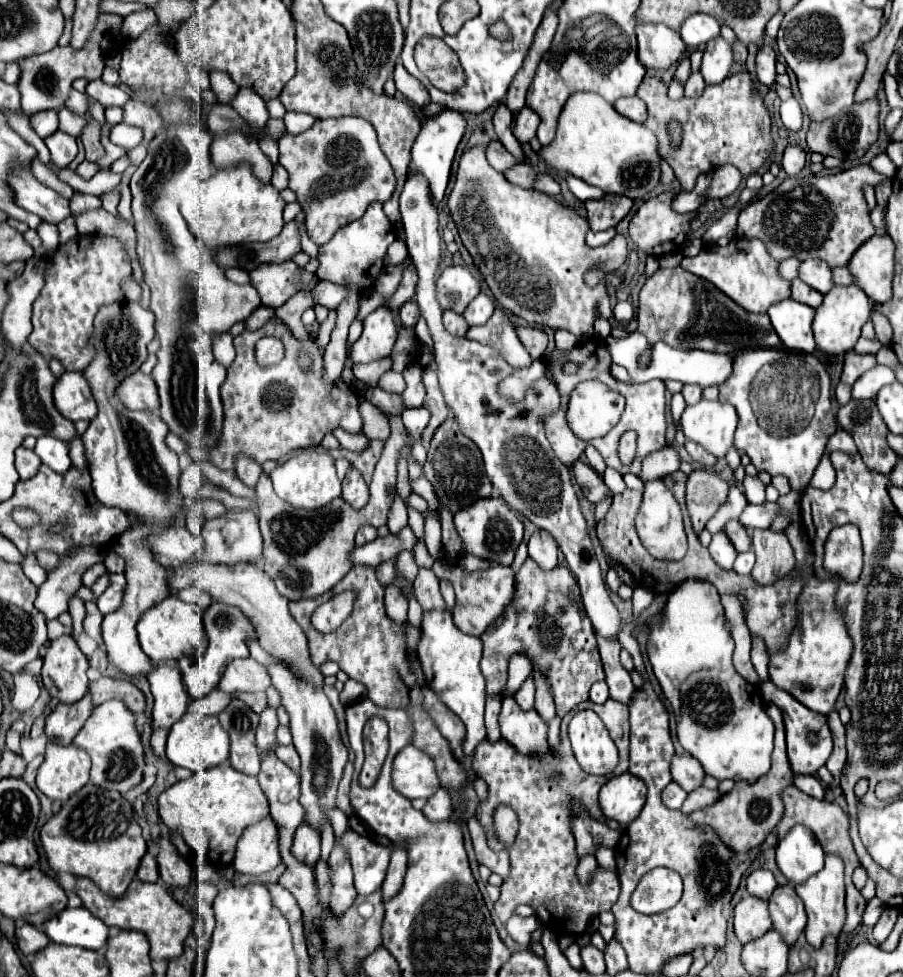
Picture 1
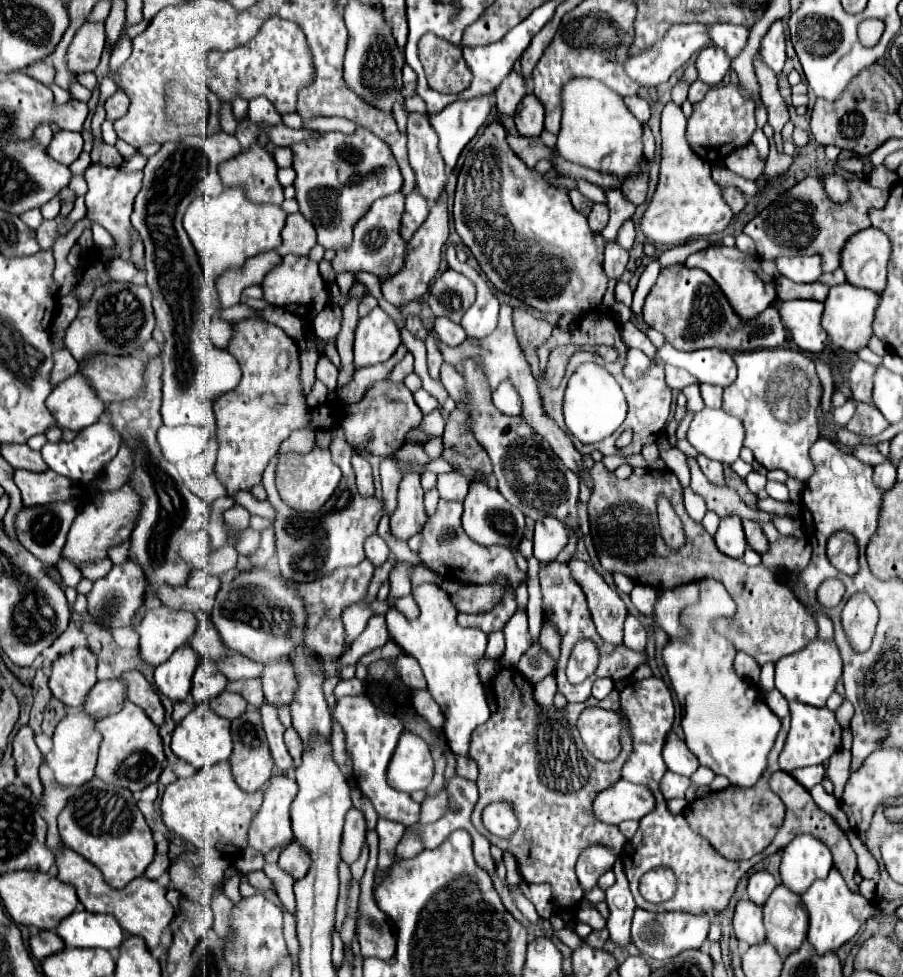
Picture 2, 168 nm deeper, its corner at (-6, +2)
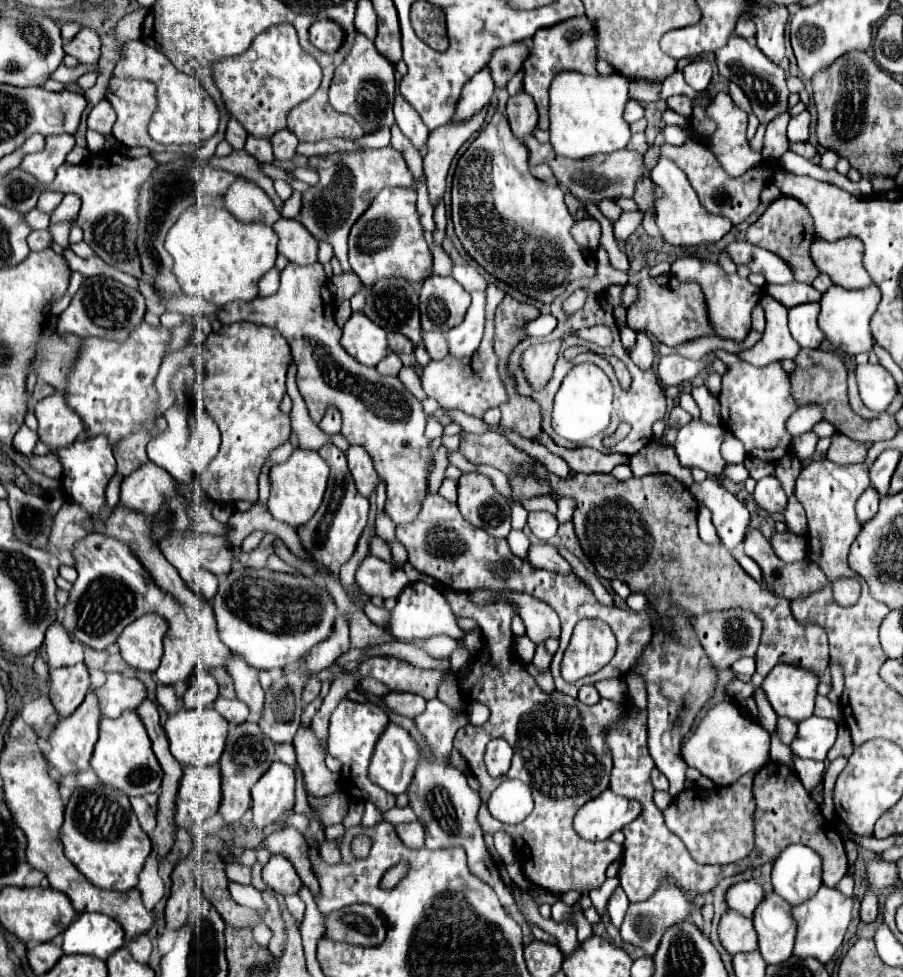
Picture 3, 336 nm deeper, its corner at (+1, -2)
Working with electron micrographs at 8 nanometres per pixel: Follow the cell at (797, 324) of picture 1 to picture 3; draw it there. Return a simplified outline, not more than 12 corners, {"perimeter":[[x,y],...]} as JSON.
{"perimeter":[[819,304],[789,308],[789,330],[801,348],[825,338],[817,326]]}

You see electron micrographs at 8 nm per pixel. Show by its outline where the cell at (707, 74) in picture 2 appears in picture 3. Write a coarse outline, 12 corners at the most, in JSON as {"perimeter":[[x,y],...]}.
{"perimeter":[[693,60],[683,68],[687,84],[703,92],[713,76],[709,60]]}

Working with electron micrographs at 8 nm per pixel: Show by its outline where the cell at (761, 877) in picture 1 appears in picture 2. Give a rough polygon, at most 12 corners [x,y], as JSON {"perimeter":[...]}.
{"perimeter":[[770,872],[750,876],[746,892],[754,904],[762,906],[776,888]]}

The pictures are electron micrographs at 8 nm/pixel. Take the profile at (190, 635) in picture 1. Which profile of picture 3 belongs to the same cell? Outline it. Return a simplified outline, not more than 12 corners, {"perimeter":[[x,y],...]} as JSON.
{"perimeter":[[147,614],[117,638],[123,660],[155,672],[167,620]]}

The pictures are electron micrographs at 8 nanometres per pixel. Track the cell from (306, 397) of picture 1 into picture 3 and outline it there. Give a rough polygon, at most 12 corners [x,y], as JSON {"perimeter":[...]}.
{"perimeter":[[269,326],[211,332],[205,410],[221,430],[213,502],[257,502],[291,350]]}

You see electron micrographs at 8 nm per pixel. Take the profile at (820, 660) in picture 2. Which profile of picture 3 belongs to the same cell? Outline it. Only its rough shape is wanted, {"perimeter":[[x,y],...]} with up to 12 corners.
{"perimeter":[[777,664],[761,684],[777,716],[813,716],[817,674]]}

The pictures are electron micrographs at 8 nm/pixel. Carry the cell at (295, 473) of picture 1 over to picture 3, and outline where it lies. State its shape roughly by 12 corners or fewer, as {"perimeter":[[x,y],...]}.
{"perimeter":[[297,448],[275,464],[269,512],[293,528],[323,500],[329,466]]}

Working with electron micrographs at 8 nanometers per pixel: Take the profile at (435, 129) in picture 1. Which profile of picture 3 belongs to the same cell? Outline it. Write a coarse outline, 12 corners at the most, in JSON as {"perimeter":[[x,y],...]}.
{"perimeter":[[489,70],[475,74],[461,92],[451,122],[463,122],[489,106]]}

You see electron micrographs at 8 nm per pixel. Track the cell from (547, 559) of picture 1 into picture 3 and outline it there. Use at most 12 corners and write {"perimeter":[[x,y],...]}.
{"perimeter":[[529,512],[527,524],[541,542],[557,534],[557,518]]}

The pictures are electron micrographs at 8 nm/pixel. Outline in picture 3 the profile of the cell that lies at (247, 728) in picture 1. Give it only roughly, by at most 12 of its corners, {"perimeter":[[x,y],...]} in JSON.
{"perimeter":[[253,720],[231,726],[219,814],[239,822],[271,766],[273,742]]}

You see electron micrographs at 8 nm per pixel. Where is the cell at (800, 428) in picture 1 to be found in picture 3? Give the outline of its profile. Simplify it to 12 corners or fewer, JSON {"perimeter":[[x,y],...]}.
{"perimeter":[[725,350],[725,428],[749,458],[779,462],[799,408],[779,362],[759,368]]}

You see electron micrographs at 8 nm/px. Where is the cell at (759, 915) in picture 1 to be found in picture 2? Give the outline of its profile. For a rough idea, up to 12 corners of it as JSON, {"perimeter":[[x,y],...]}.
{"perimeter":[[740,900],[734,910],[734,934],[740,944],[766,940],[762,908]]}

